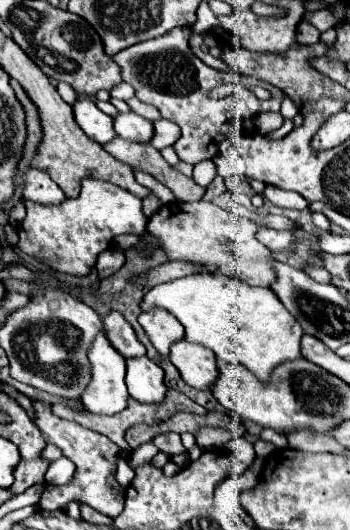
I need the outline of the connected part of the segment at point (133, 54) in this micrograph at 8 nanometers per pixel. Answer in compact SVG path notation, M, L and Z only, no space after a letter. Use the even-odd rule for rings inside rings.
M173 28L165 36L159 36L155 40L145 40L145 42L139 42L135 46L129 46L129 48L117 52L115 56L111 56L111 60L121 68L123 82L127 82L135 88L135 96L141 102L155 106L163 118L173 120L175 124L181 126L181 132L183 132L181 140L177 140L177 144L173 148L177 152L179 160L195 166L203 160L213 160L217 156L217 150L211 152L211 146L215 144L215 136L219 134L219 126L223 122L229 122L233 118L251 120L253 116L257 116L261 112L279 112L281 90L267 82L255 80L251 76L241 78L237 74L227 74L227 72L209 68L191 52L191 48L187 44L189 34L191 34L191 28ZM231 80L233 80L233 84L237 82L235 84L237 90L231 96L221 98L221 100L207 98L207 92L211 88L215 88L223 82L229 84ZM249 86L267 88L271 92L271 98L269 100L255 98L255 94L249 90Z

